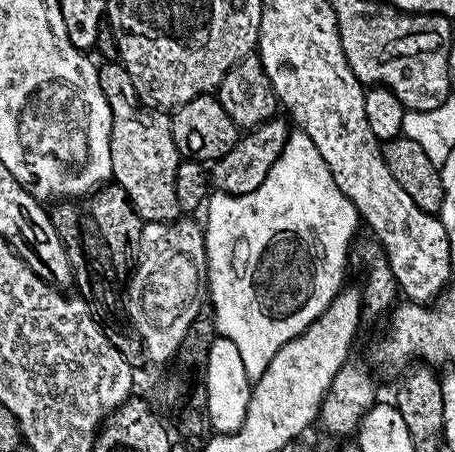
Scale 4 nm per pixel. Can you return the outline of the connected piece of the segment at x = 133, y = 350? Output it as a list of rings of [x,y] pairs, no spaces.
[[[104,185],[78,201],[56,202],[49,214],[67,250],[74,286],[79,286],[78,294],[87,302],[105,337],[125,361],[132,365],[144,362],[143,342],[124,310],[125,288],[129,282],[127,254],[136,250],[144,222],[133,209],[125,189]]]

